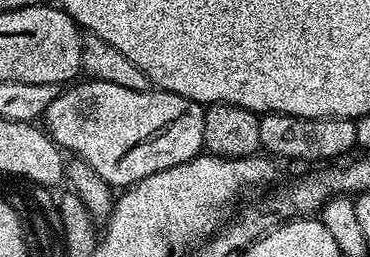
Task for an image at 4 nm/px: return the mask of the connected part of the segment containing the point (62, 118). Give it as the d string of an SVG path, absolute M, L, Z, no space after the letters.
M99 79L82 82L67 86L48 105L44 114L44 127L59 147L67 152L75 151L78 154L75 156L87 163L111 188L127 189L161 170L172 169L203 154L206 116L203 104L161 89L133 91L124 89L124 85L112 85Z

